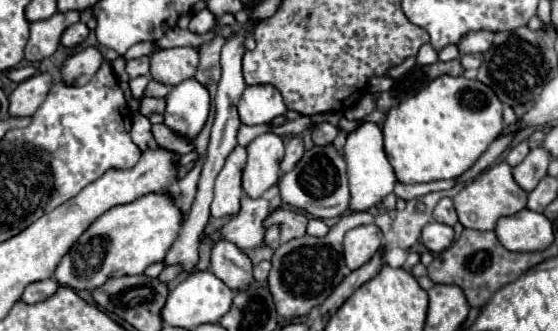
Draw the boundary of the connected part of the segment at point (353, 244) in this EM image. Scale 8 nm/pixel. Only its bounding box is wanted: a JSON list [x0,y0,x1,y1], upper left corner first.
[343,224,383,270]

